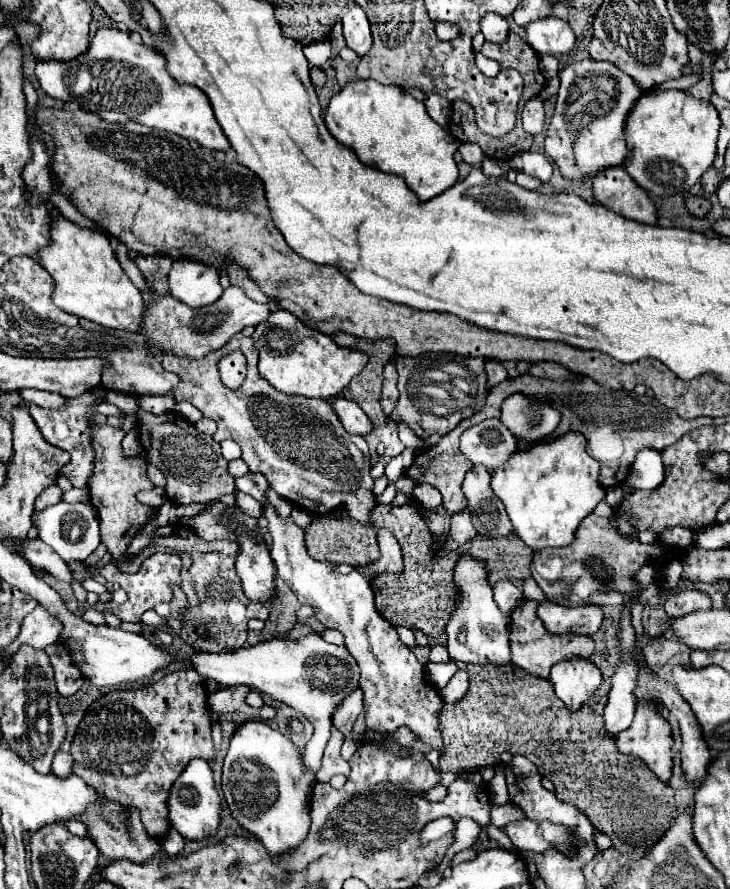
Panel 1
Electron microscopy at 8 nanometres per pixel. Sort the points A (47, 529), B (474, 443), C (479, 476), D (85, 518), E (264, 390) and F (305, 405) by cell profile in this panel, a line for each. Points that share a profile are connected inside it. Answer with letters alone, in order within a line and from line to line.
A D
B
C
E F

